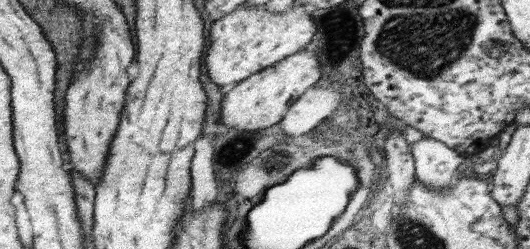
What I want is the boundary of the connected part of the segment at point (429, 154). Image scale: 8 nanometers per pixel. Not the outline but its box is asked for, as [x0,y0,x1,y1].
[411,136,466,190]

